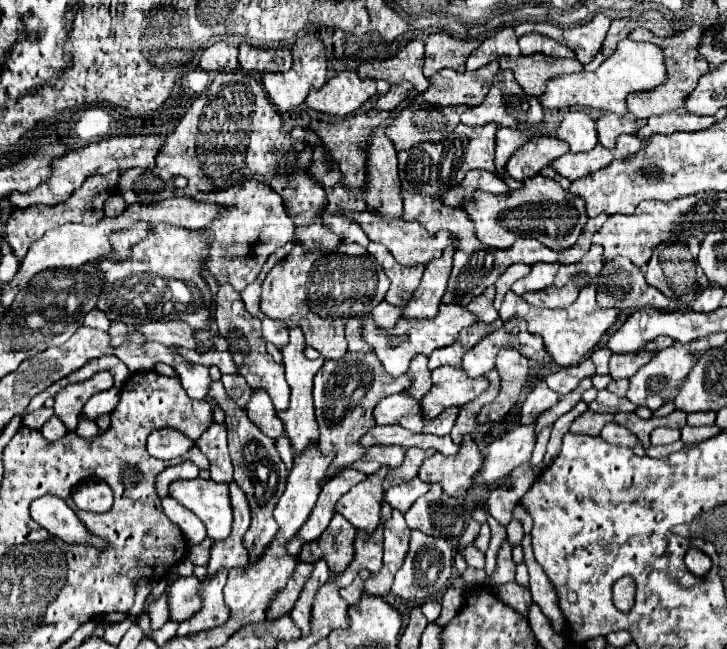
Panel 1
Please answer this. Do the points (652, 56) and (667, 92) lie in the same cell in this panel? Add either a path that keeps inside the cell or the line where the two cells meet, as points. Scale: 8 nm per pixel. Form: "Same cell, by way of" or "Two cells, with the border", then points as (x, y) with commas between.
Two cells, with the border (627, 112), (627, 96), (629, 94), (652, 90), (654, 87), (667, 82), (664, 54), (656, 42)

